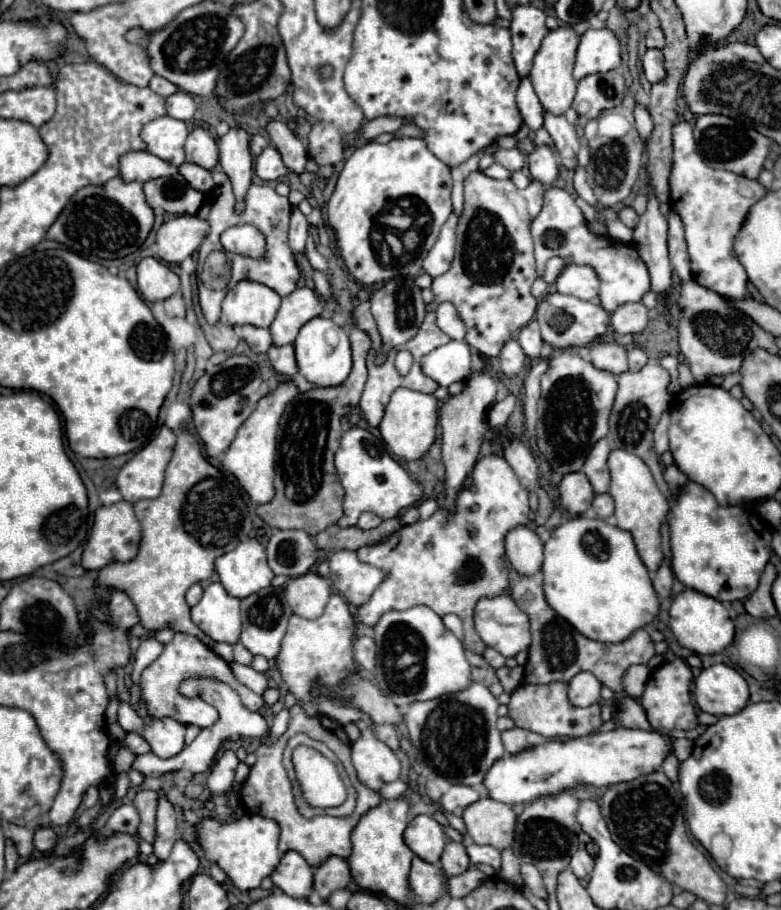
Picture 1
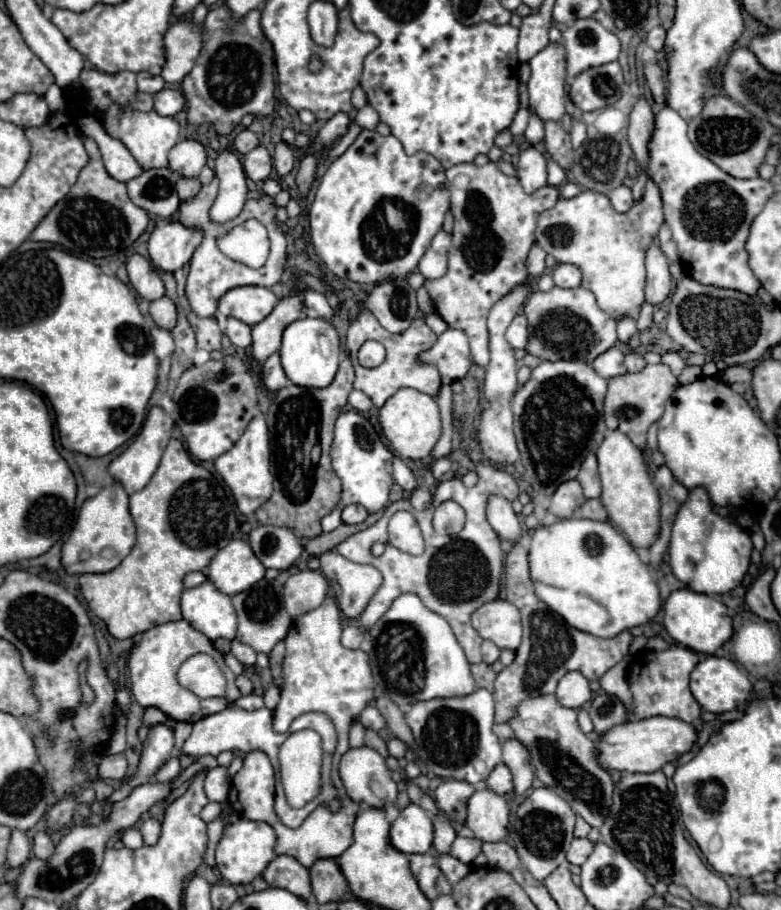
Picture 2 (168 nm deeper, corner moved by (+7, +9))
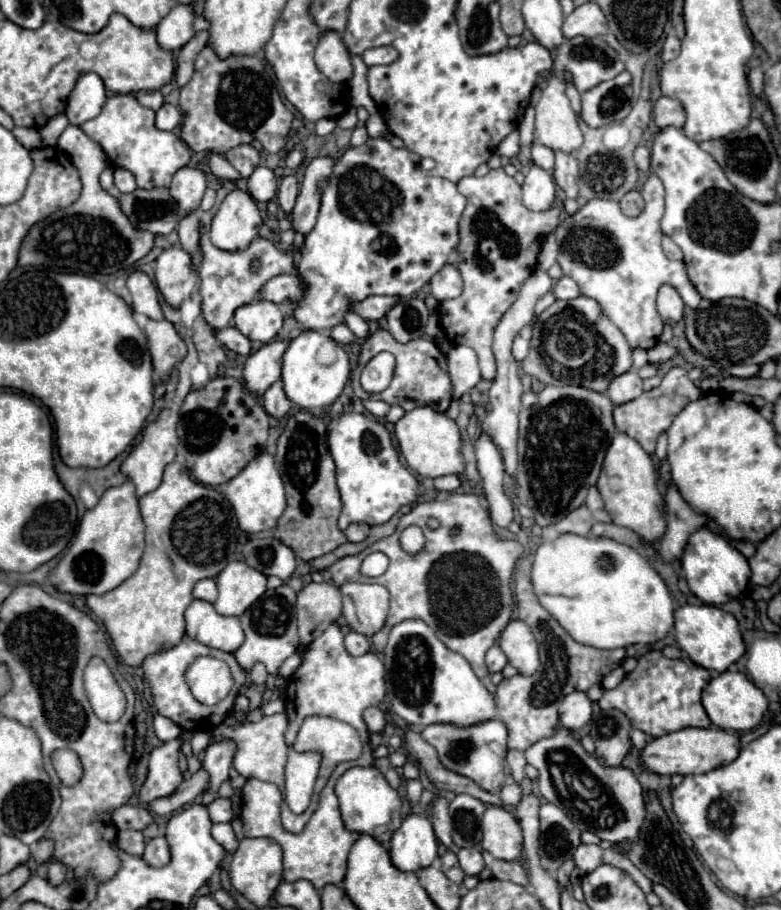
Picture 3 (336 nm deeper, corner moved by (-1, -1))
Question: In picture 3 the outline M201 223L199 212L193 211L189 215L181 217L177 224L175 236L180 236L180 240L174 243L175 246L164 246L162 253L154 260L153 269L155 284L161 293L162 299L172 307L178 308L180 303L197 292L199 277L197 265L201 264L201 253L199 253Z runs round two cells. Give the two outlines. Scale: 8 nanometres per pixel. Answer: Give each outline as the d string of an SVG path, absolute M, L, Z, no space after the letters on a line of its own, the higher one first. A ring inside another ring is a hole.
M193 211L189 215L181 217L175 232L175 236L180 236L180 240L177 240L177 243L188 254L192 255L192 262L196 266L201 264L201 253L199 253L200 228L199 212Z
M178 243L174 244L170 248L164 246L152 267L156 275L154 281L162 299L178 308L180 303L197 292L199 277L192 255Z

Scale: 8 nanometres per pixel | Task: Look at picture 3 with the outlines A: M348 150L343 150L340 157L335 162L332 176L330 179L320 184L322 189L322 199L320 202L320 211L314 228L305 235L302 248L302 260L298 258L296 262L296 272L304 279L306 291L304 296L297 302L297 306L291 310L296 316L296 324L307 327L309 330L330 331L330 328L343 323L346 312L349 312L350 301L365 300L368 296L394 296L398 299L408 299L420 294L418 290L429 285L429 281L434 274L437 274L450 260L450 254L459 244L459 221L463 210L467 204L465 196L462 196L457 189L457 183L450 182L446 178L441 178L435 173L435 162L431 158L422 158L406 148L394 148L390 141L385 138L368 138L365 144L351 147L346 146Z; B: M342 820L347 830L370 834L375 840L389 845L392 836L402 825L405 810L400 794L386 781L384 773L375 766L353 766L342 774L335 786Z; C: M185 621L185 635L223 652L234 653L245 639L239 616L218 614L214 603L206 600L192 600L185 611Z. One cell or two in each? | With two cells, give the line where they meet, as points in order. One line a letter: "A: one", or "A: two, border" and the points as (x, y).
A: one
B: one
C: one

